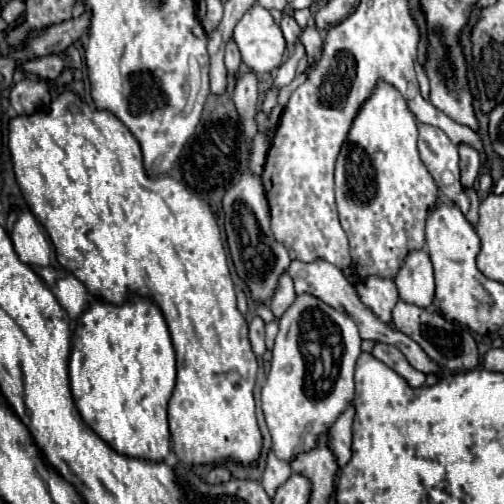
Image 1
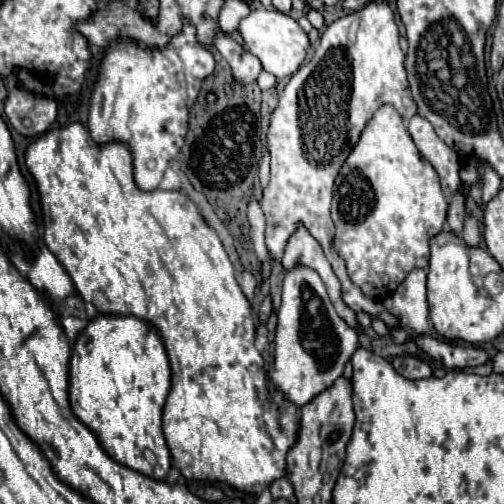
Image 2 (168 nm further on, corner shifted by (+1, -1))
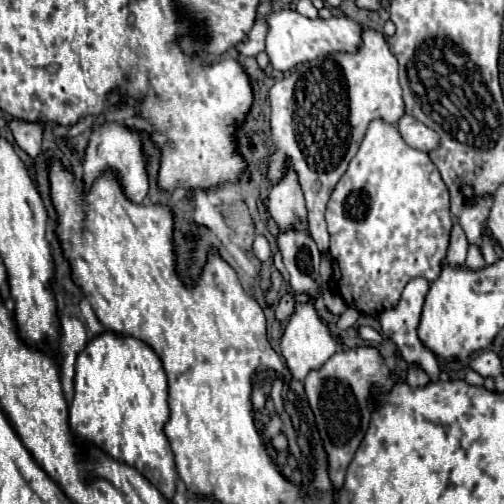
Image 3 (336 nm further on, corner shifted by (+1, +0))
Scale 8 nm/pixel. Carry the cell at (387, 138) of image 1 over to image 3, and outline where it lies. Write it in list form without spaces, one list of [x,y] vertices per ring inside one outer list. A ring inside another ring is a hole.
[[[374,119],[368,125],[366,137],[350,161],[346,173],[340,177],[332,191],[326,209],[326,223],[330,233],[330,257],[332,257],[332,289],[362,315],[378,317],[384,309],[390,309],[398,299],[406,283],[414,277],[434,281],[446,259],[448,237],[452,229],[450,195],[442,177],[428,153],[410,147],[396,125]]]

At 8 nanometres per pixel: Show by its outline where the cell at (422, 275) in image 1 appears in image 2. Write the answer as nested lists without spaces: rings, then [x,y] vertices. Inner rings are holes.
[[[412,270],[408,278],[384,300],[384,308],[402,320],[402,328],[390,328],[390,338],[396,344],[414,340],[422,332],[430,332],[428,302],[426,302],[426,272]]]

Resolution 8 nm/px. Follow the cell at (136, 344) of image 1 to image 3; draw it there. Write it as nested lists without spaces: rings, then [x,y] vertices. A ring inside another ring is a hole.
[[[104,331],[78,353],[70,427],[80,443],[88,441],[134,469],[138,469],[166,499],[176,491],[176,467],[162,431],[168,421],[168,381],[160,357],[144,341]]]

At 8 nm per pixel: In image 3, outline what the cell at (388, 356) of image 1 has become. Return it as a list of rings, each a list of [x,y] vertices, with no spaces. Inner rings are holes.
[[[408,365],[408,371],[406,371],[406,383],[410,383],[412,387],[422,387],[430,381],[430,377],[418,367],[418,365]]]

